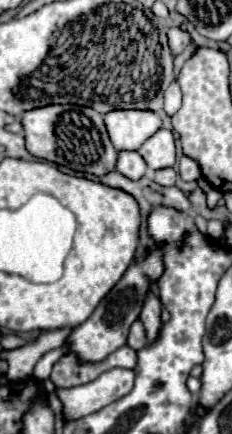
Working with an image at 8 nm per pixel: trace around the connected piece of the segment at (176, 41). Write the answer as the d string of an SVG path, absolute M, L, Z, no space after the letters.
M170 28L168 30L168 42L170 42L170 50L172 54L180 54L188 44L190 44L190 34L182 28Z

